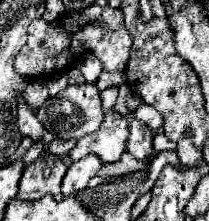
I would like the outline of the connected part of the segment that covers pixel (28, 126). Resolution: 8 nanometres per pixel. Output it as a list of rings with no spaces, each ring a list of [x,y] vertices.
[[[22,94],[18,96],[18,130],[22,136],[32,138],[34,142],[42,142],[44,146],[50,146],[50,142],[54,142],[58,136],[52,136],[36,118],[36,114],[32,114],[32,110],[26,106],[26,102],[22,102]]]

